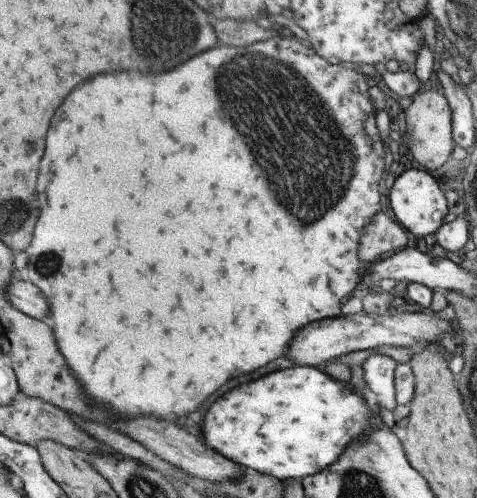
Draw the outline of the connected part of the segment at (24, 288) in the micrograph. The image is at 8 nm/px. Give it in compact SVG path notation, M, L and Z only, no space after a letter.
M26 278L13 281L9 289L9 297L20 310L34 318L46 320L52 314L52 304L48 296L42 292L42 288L34 286L34 282L26 282Z

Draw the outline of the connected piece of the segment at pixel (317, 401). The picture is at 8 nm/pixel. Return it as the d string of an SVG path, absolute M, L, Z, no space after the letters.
M294 366L288 370L268 374L260 380L242 384L228 392L224 398L220 398L204 418L204 434L208 446L222 452L226 458L242 467L250 467L284 481L302 480L336 462L346 450L346 444L350 444L354 438L367 435L370 432L369 422L372 415L380 417L383 421L381 409L374 403L372 396L362 395L350 382L334 380L310 366Z

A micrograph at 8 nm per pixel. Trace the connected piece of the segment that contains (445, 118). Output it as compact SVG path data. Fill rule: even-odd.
M427 87L417 92L412 104L407 108L406 122L404 133L408 137L408 148L412 156L421 164L420 167L434 171L444 166L455 142L453 140L451 108L442 91Z

